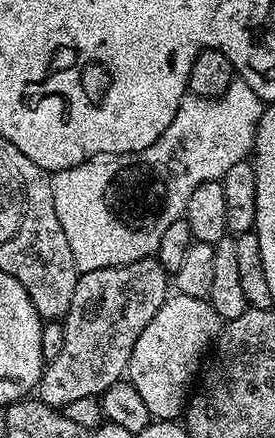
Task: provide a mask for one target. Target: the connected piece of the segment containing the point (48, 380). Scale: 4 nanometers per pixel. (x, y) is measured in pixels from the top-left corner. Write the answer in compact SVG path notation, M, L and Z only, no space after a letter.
M154 256L124 266L81 273L76 282L76 290L72 294L72 302L62 320L64 350L60 350L60 354L56 354L56 358L43 367L42 377L38 379L36 389L37 399L43 400L50 408L61 410L75 398L101 397L102 392L108 390L108 386L127 375L136 338L144 334L144 326L148 326L148 322L156 318L156 310L160 310L167 298L168 274L162 263Z

